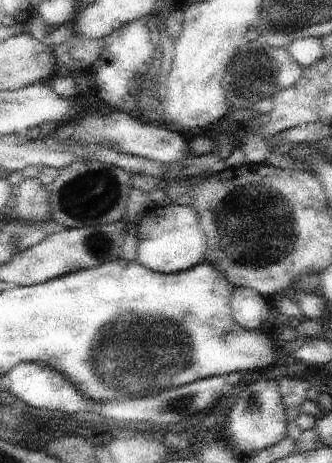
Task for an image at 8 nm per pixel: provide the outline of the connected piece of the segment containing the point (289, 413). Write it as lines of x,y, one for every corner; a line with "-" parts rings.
283,377
278,381
278,387
286,408
287,437
296,442
303,430
297,426
295,420
302,412
302,404
307,399
306,394
311,385
305,380

